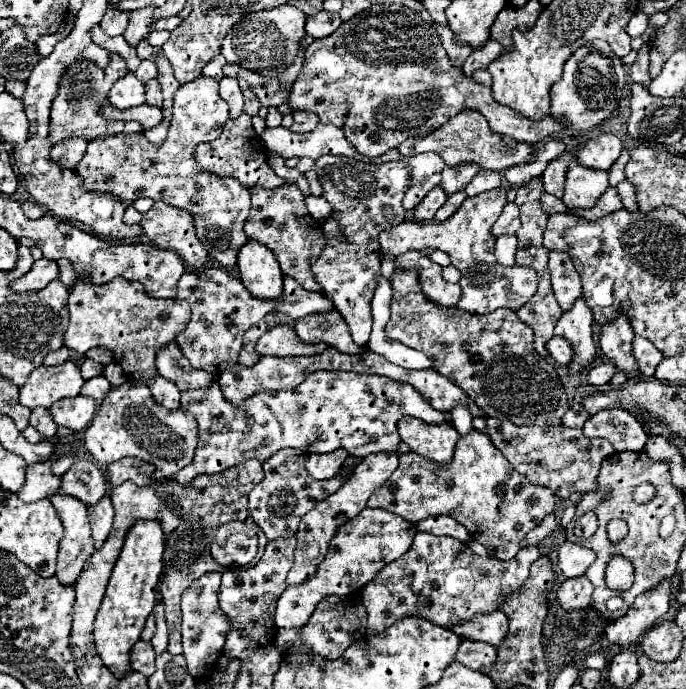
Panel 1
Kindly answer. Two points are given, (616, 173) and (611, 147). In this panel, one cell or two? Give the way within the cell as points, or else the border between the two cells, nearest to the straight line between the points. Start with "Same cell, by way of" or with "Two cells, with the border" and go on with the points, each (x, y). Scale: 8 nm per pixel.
Two cells, with the border (608, 172), (609, 169), (611, 169), (611, 167), (613, 166), (613, 163), (615, 163), (615, 161), (619, 158), (621, 151), (624, 149)

